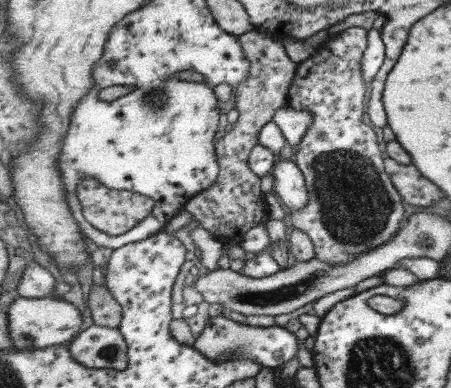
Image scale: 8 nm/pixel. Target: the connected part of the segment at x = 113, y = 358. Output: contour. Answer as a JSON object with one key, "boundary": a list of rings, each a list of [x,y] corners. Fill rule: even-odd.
{"boundary":[[[93,324],[71,341],[69,348],[72,356],[88,368],[123,371],[129,367],[128,343],[119,328]]]}

